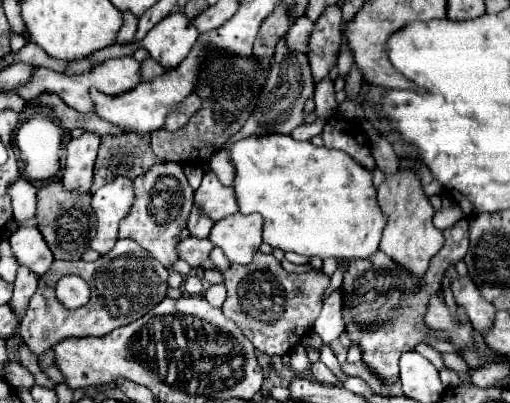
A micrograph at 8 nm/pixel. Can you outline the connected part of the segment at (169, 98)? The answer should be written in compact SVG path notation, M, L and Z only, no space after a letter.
M195 48L189 52L189 56L175 68L175 72L169 72L163 78L155 78L151 82L141 82L133 90L127 90L117 96L103 96L99 90L91 90L91 100L95 106L95 114L99 114L103 120L119 126L125 132L137 132L137 134L149 134L165 124L165 116L177 108L177 104L191 94L191 84L195 84L195 72L199 72L199 52Z

